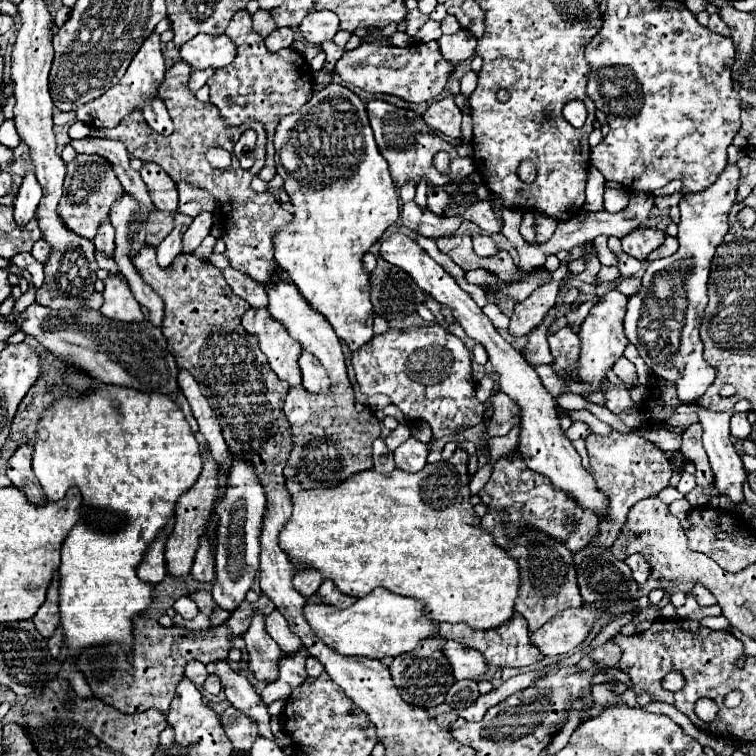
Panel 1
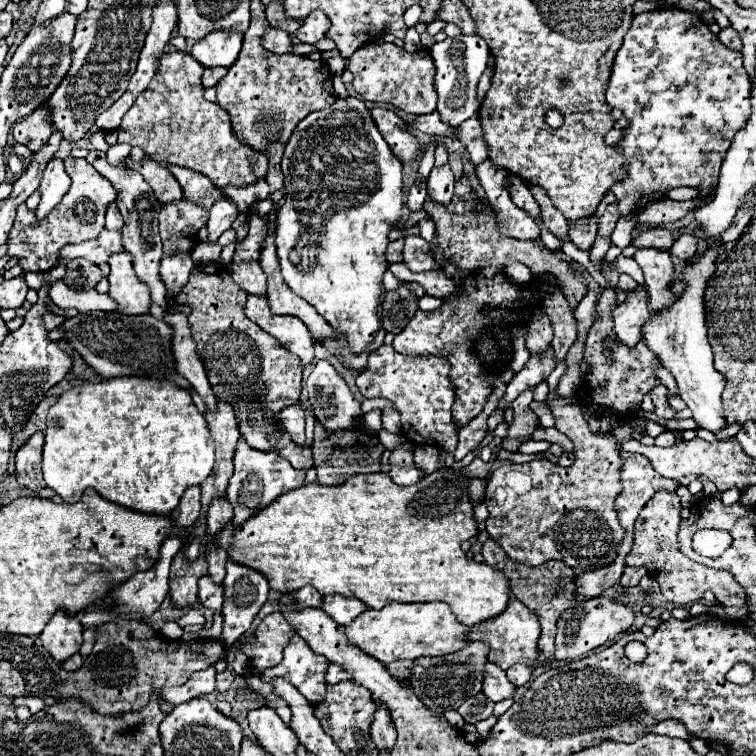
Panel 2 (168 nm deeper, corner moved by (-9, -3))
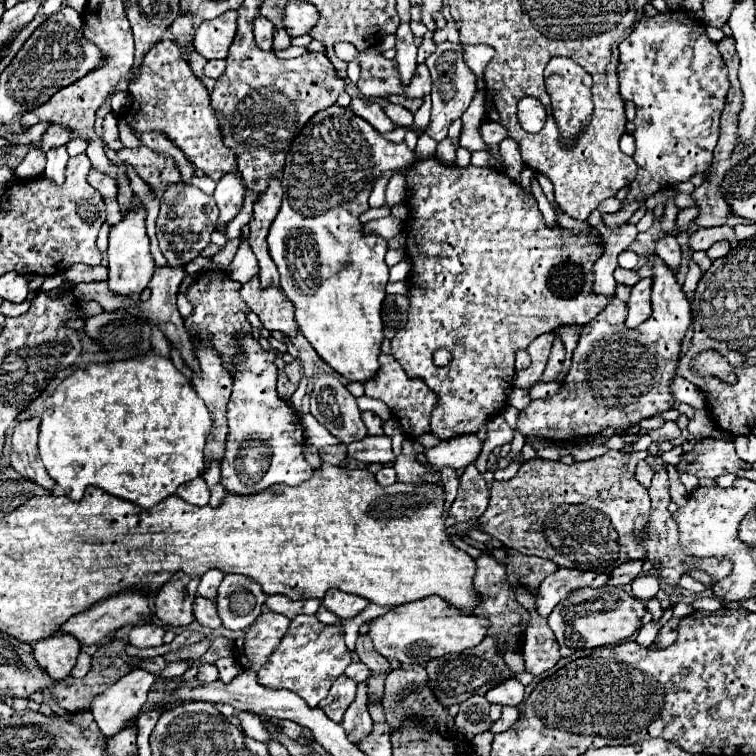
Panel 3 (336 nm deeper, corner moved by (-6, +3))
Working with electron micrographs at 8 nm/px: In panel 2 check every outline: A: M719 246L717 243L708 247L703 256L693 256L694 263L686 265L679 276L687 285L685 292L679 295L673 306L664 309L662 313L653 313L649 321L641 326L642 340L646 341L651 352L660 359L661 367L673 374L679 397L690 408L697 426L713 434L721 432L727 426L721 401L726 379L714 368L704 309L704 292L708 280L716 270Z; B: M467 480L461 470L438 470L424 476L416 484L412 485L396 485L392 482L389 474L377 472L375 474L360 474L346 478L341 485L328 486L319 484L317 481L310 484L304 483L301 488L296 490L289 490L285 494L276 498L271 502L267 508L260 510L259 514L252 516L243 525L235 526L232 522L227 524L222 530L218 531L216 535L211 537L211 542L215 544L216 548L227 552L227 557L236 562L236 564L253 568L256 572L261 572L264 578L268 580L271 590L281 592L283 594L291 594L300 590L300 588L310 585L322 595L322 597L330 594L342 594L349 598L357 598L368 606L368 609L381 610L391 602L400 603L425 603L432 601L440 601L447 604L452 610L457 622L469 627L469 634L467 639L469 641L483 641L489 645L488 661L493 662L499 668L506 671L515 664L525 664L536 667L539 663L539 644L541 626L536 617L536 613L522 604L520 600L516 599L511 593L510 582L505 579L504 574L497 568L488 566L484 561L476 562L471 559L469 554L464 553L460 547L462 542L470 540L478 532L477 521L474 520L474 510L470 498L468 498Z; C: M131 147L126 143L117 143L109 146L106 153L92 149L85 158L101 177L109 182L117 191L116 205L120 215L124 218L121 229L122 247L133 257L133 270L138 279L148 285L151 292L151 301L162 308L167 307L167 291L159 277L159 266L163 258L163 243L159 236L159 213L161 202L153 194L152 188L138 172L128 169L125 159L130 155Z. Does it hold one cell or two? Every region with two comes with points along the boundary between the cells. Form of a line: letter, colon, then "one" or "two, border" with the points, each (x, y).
A: one
B: two, border (511, 593), (502, 611), (469, 627)
C: two, border (105, 153), (108, 162), (126, 167)

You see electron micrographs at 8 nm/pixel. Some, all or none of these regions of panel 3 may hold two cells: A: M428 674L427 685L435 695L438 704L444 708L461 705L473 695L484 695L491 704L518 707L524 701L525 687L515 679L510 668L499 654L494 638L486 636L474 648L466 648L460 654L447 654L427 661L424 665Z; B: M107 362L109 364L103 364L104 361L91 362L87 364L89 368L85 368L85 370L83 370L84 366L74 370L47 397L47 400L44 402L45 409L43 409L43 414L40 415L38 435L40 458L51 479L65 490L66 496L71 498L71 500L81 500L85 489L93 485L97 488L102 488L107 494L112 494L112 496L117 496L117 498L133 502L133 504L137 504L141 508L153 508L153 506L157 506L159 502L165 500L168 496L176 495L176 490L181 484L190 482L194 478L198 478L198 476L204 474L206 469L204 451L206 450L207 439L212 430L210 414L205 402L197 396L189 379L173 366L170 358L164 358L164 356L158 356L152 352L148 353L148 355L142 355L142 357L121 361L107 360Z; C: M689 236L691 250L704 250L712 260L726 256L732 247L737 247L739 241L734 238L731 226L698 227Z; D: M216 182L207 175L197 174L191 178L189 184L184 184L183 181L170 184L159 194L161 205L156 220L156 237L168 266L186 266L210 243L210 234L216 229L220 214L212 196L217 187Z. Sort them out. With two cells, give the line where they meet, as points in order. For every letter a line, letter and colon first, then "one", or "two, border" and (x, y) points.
A: two, border (513, 677), (507, 677), (494, 684), (484, 695)
B: one
C: two, border (732, 246), (723, 238), (705, 250)
D: two, border (188, 184), (195, 185), (211, 196)

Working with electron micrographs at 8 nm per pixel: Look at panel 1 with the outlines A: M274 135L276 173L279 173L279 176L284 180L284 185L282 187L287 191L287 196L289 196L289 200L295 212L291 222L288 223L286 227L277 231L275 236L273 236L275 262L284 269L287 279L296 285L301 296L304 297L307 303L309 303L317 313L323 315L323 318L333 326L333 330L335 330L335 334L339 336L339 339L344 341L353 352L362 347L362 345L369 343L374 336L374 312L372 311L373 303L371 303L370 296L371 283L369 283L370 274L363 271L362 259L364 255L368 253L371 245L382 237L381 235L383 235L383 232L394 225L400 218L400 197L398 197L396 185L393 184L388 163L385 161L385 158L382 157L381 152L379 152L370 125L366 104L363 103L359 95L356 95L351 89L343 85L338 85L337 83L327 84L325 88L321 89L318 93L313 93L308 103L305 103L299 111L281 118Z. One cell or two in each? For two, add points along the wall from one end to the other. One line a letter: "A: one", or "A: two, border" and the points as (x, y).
A: one

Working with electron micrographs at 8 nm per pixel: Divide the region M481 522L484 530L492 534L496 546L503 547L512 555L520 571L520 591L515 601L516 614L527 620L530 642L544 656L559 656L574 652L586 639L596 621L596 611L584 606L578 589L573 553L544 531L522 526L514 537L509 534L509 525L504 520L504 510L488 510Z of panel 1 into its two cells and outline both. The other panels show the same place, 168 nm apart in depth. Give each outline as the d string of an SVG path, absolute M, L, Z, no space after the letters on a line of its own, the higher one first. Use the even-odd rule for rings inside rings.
M488 510L481 522L484 530L492 534L496 546L503 547L508 555L512 555L520 571L520 591L515 601L516 614L527 620L528 631L534 632L547 621L571 608L584 606L578 589L573 553L544 531L535 527L522 526L514 537L509 534L509 525L504 520L504 510Z
M586 606L567 609L560 613L560 615L547 621L547 623L537 629L537 631L530 632L530 642L537 647L544 656L564 656L570 654L570 652L574 652L575 648L589 635L592 629L591 627L593 627L596 621L596 615L595 610L586 608Z

